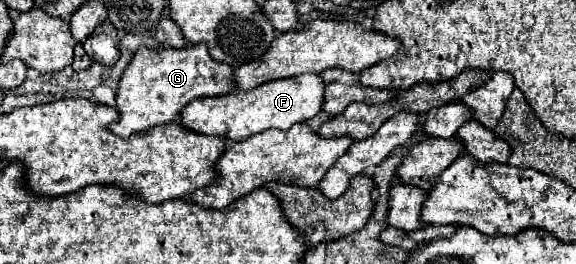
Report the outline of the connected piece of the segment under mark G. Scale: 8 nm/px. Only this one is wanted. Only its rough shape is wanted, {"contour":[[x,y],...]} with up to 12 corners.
{"contour":[[207,45],[135,51],[117,89],[133,133],[237,89]]}

